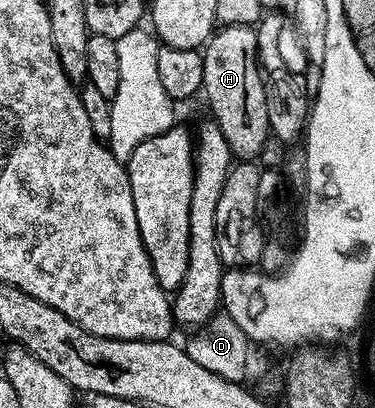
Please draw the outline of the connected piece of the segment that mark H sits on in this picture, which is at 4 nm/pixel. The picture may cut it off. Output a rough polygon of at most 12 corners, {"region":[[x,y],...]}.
{"region":[[255,27],[202,49],[211,119],[240,162],[270,138]]}

